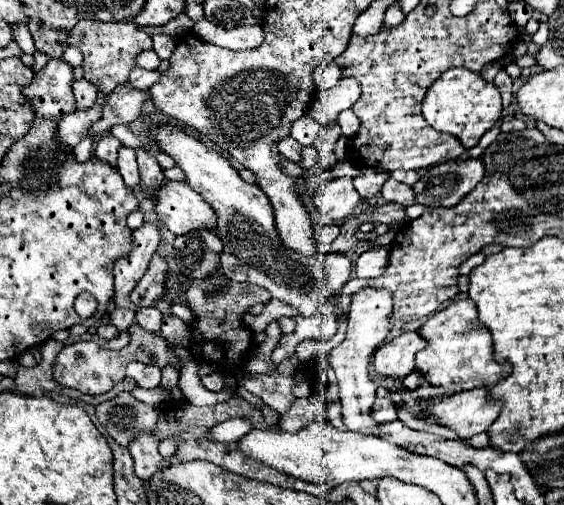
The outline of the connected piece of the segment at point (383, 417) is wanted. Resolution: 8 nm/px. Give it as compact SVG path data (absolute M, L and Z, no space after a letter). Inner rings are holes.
M377 400L375 406L373 406L373 418L377 422L392 422L397 419L397 410L393 406L391 400ZM379 406L385 406L385 409L379 408Z

